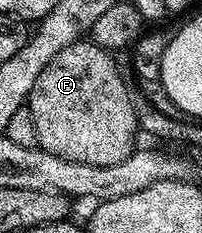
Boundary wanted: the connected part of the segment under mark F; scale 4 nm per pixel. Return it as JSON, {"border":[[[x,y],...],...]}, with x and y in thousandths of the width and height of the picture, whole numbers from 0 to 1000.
{"border":[[[401,163],[327,197],[327,215],[277,236],[228,300],[188,318],[188,352],[168,352],[129,459],[149,489],[168,489],[168,558],[193,631],[287,678],[327,678],[347,695],[426,695],[446,712],[564,712],[658,652],[668,618],[653,614],[683,588],[673,459],[653,446],[624,343],[594,330],[554,258],[569,258],[559,227],[530,206],[490,206],[480,189]]]}

